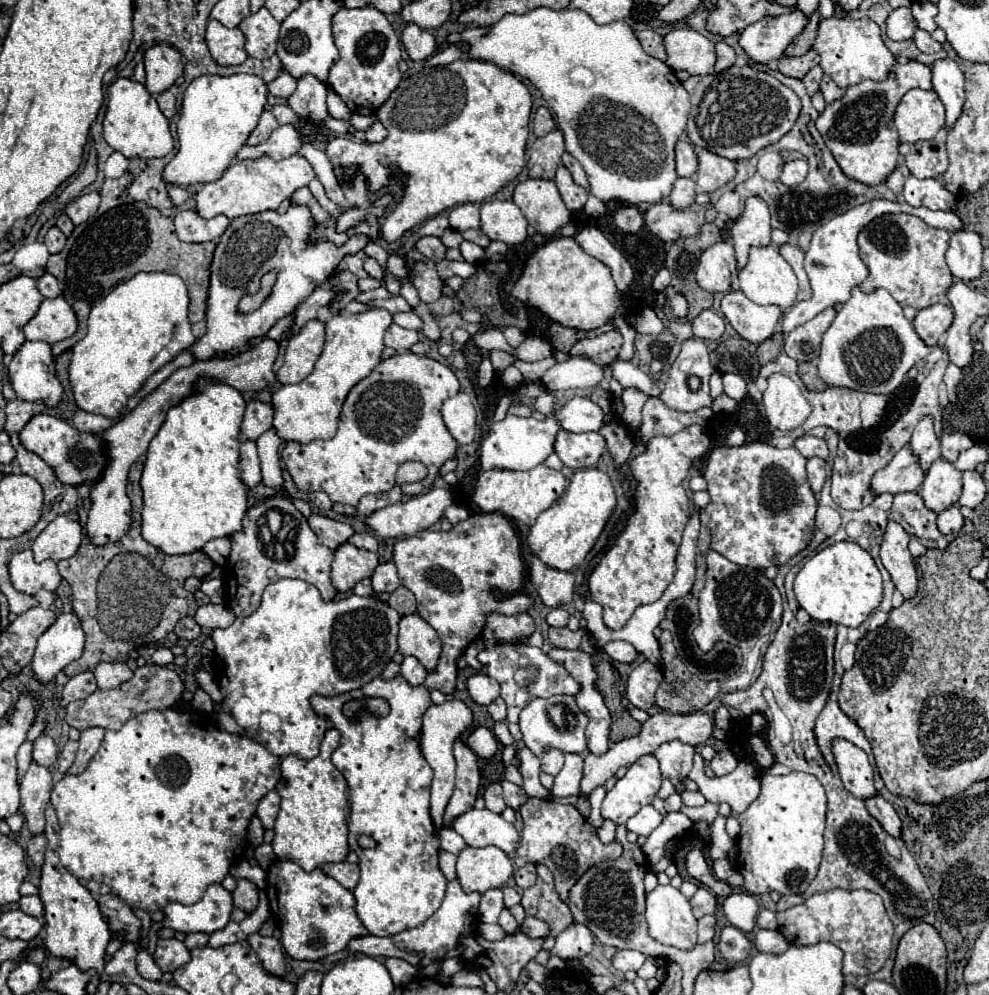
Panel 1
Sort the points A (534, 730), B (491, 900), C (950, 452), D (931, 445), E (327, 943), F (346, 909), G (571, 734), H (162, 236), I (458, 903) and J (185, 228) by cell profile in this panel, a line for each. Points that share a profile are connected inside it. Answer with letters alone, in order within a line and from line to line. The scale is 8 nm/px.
A G
B
C
D
E F
H
I
J

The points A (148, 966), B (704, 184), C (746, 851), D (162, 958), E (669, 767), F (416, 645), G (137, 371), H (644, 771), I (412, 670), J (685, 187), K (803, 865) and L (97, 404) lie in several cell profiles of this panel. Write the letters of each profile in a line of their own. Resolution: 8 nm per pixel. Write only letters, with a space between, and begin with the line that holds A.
A
B
C K
D
E
F
G L
H
I
J

